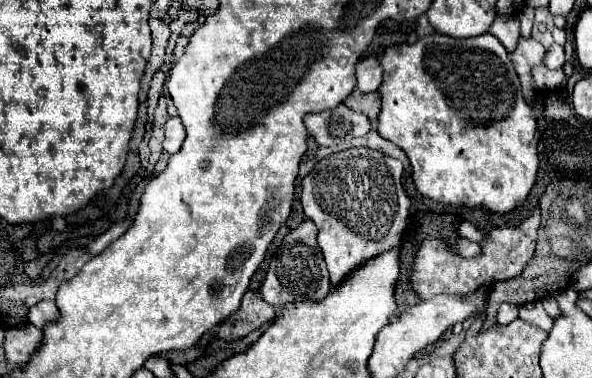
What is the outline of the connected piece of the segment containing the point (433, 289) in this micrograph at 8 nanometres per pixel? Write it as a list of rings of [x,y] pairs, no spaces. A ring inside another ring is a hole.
[[[497,227],[485,235],[481,241],[481,253],[473,259],[463,259],[453,253],[441,239],[425,239],[417,249],[413,267],[411,267],[411,289],[421,299],[431,299],[439,293],[463,295],[467,291],[475,291],[481,285],[493,285],[497,281],[505,281],[521,275],[529,259],[533,257],[535,241],[531,241],[525,233],[515,227]]]

